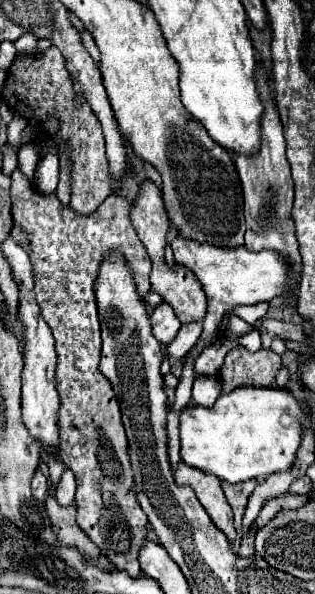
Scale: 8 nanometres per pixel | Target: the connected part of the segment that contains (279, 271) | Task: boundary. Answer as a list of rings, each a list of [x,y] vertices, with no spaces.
[[[181,237],[171,243],[171,249],[175,253],[175,261],[187,267],[197,277],[207,295],[207,315],[203,319],[203,333],[197,345],[193,347],[193,351],[199,353],[217,341],[217,331],[223,321],[223,315],[231,313],[239,305],[257,305],[261,301],[271,301],[273,297],[281,297],[295,289],[295,285],[291,283],[291,265],[277,251],[263,249],[253,253],[245,247],[219,249],[213,245],[199,245],[197,241],[187,241]]]

